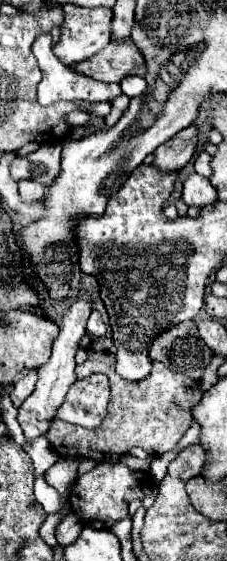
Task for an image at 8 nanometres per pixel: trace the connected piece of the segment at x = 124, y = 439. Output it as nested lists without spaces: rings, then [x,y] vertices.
[[[111,338],[91,342],[87,354],[87,360],[77,366],[75,372],[79,378],[85,378],[93,372],[107,374],[111,384],[107,416],[97,428],[83,428],[77,424],[53,420],[53,428],[49,430],[53,450],[63,458],[85,458],[89,448],[99,450],[103,454],[125,454],[133,446],[139,446],[149,454],[163,454],[167,450],[173,450],[185,430],[191,426],[191,410],[201,400],[199,384],[185,374],[167,370],[165,366],[161,366],[161,362],[153,362],[153,370],[145,382],[125,382],[115,372],[115,354]]]

